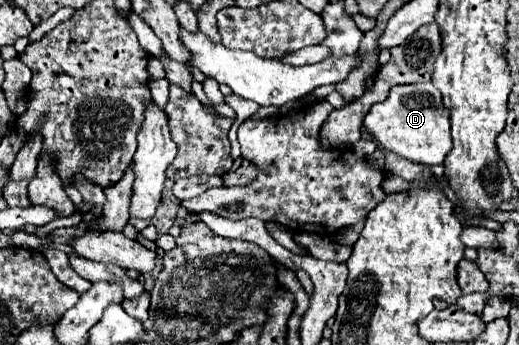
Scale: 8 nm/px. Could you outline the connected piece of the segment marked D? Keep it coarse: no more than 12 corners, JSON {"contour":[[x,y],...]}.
{"contour":[[432,83],[392,87],[362,127],[424,167],[452,149]]}

